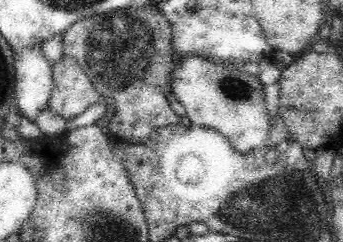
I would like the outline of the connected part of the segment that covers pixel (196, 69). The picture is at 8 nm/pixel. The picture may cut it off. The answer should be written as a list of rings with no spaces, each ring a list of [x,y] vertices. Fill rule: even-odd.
[[[187,54],[179,57],[171,74],[171,89],[185,107],[192,124],[219,131],[239,152],[263,146],[271,128],[264,85],[253,67],[237,62],[210,60]]]

